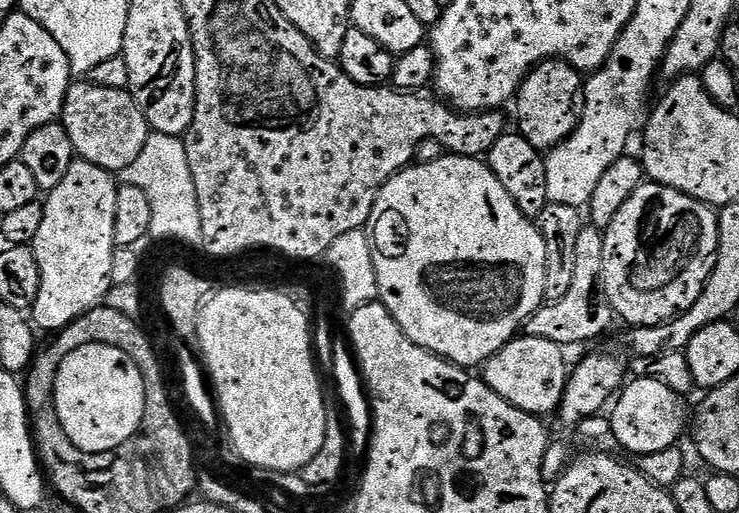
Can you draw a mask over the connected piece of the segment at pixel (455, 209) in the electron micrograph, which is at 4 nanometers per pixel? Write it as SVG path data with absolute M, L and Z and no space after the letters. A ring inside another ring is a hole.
M444 154L441 160L432 160L429 164L413 163L388 181L386 187L381 190L379 199L376 200L374 220L376 233L373 231L370 237L374 266L377 270L377 280L380 286L379 303L388 307L392 317L402 326L402 330L410 338L410 342L429 350L444 350L440 348L488 348L487 350L495 350L505 348L509 342L516 339L528 321L541 311L546 300L544 295L548 292L548 244L544 241L545 233L543 231L540 233L532 225L535 223L516 204L514 198L506 190L506 186L502 186L502 182L498 182L498 178L487 163L483 159L476 159L475 155Z

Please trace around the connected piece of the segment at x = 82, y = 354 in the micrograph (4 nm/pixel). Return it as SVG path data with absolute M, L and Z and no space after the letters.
M91 344L82 346L71 352L60 361L56 385L52 388L51 401L56 406L56 413L60 419L62 430L83 452L111 452L115 453L127 440L131 440L140 431L144 422L144 412L149 408L148 387L140 365L122 350L114 346Z

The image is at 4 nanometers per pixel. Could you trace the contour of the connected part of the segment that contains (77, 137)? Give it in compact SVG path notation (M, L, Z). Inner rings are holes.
M91 82L75 83L69 91L62 123L70 134L77 157L102 166L107 172L119 174L142 154L150 142L150 129L144 111L131 91L122 88L103 88Z

